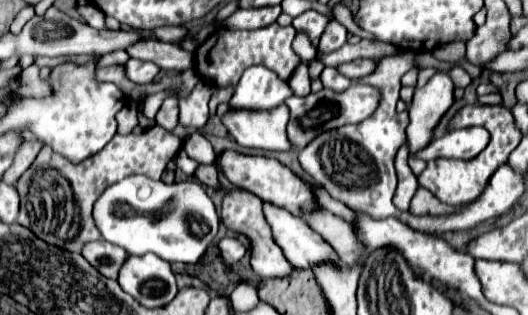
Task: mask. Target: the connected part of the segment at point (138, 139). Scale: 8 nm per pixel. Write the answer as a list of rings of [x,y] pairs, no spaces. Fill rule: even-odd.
[[[156,124],[142,134],[116,134],[96,156],[90,156],[80,164],[74,164],[68,158],[52,152],[52,148],[44,146],[36,162],[16,184],[20,194],[18,222],[30,228],[40,240],[80,254],[80,248],[84,248],[84,244],[102,238],[92,220],[92,206],[100,198],[100,192],[104,192],[108,184],[120,182],[122,178],[132,174],[160,180],[168,162],[174,160],[182,150],[182,142],[182,138],[166,132]]]

